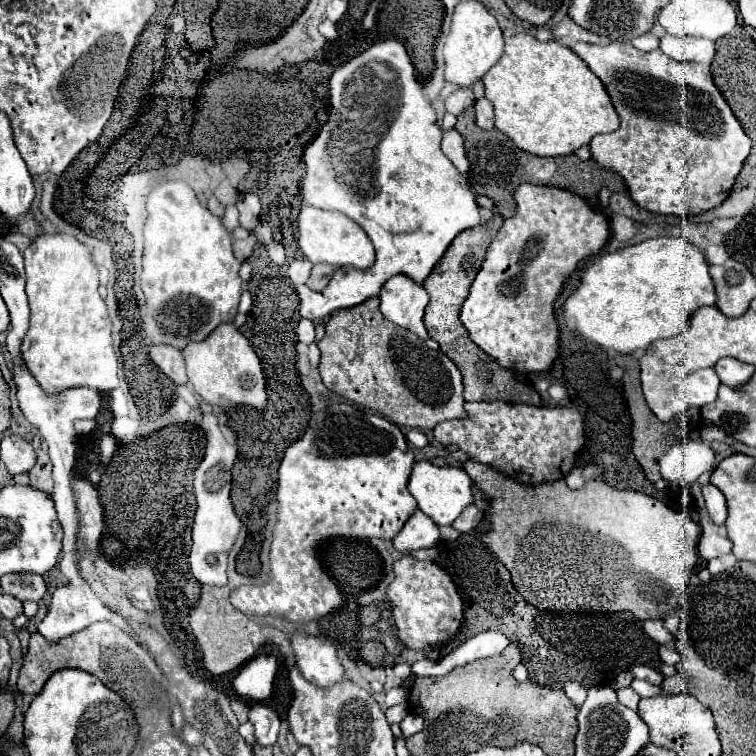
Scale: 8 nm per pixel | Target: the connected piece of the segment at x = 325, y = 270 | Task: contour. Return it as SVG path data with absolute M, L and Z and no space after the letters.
M329 263L313 265L313 269L311 269L311 277L307 279L309 289L313 289L313 291L321 291L321 289L329 283L329 279L333 277L333 271L335 271L335 267L331 267Z

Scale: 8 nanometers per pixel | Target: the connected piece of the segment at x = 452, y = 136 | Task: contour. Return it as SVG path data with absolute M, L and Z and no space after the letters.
M451 129L451 131L443 131L443 151L445 155L451 159L451 163L461 171L461 173L467 173L469 169L469 161L465 157L465 147L463 147L463 139L461 135Z

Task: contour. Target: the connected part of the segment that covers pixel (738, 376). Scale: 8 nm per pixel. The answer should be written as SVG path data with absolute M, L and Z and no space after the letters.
M723 357L717 361L715 365L715 371L721 379L723 385L729 385L729 387L741 387L745 385L751 375L755 373L755 367L753 365L745 365L733 357Z

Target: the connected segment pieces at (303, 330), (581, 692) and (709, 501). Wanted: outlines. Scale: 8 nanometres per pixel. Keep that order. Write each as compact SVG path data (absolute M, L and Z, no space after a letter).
M301 319L299 325L297 325L297 337L299 337L299 341L303 341L305 345L309 345L309 343L315 339L313 323L307 321L307 319Z
M567 683L565 685L565 693L573 701L573 705L577 705L577 707L581 707L581 703L587 697L587 689L583 685L579 685L579 683Z
M707 485L707 487L703 487L703 497L705 497L705 507L707 507L711 521L721 527L727 519L727 503L725 503L723 493L717 487Z

